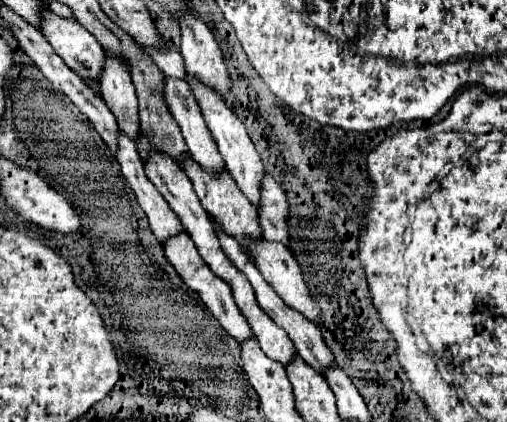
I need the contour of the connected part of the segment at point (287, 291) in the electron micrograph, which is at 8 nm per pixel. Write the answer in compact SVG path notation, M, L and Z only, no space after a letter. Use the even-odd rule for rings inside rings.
M255 241L249 243L251 245L251 253L253 253L253 261L259 269L259 273L265 277L265 281L275 289L275 293L285 301L285 305L289 305L295 311L301 311L303 315L307 315L307 319L311 319L311 323L319 325L319 307L315 307L315 299L311 299L311 293L307 291L307 285L303 283L303 273L299 271L299 265L295 261L295 257L287 251L287 247L283 243L275 243L275 241Z

